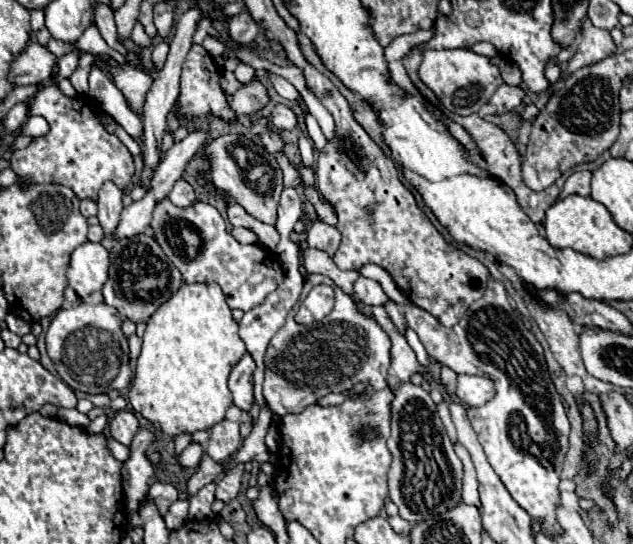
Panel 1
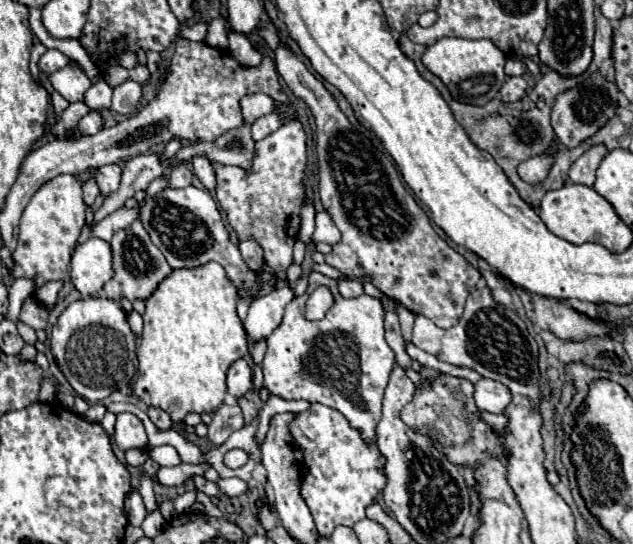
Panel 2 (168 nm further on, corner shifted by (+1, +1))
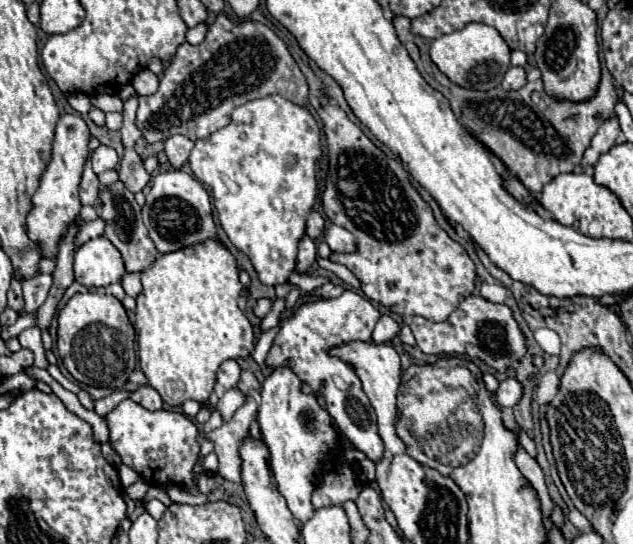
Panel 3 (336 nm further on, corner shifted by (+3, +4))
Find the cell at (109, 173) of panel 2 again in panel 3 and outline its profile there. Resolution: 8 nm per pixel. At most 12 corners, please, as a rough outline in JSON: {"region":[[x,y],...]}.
{"region":[[100,144],[90,156],[96,174],[118,166],[116,150]]}

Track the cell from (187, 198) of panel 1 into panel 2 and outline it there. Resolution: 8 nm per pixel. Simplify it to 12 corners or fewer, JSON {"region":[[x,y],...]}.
{"region":[[178,163],[172,167],[170,187],[180,189],[192,183],[192,171]]}

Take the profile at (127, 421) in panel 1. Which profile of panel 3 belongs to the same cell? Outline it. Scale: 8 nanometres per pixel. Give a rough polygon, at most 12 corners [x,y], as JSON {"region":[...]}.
{"region":[[122,400],[110,446],[150,486],[196,486],[200,432]]}

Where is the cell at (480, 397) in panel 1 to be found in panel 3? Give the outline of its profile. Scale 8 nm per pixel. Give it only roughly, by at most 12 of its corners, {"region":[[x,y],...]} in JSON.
{"region":[[516,378],[500,382],[498,406],[512,408],[520,402],[524,386]]}

